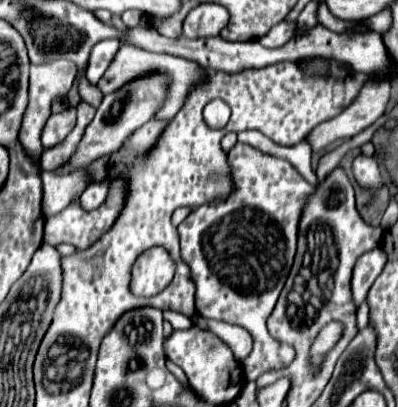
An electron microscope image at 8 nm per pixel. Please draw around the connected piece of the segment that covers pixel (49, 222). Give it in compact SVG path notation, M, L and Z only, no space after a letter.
M114 180L112 186L110 186L110 194L108 194L106 204L102 204L98 210L86 212L86 210L80 208L80 202L70 204L70 208L62 210L60 214L46 218L46 224L44 224L44 242L46 242L46 244L52 244L52 246L66 242L66 244L72 244L72 246L78 248L78 250L88 248L94 240L98 240L104 232L110 230L110 226L114 224L114 220L116 220L116 216L118 216L118 210L122 210L124 198L126 198L124 180Z

